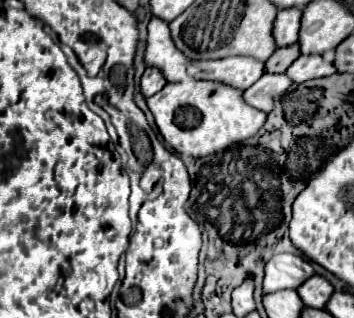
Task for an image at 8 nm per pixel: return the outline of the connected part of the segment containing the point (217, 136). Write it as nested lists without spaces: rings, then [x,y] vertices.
[[[186,80],[180,84],[166,84],[158,94],[146,100],[158,132],[164,142],[182,156],[204,158],[224,150],[236,142],[252,138],[264,124],[266,114],[248,106],[240,90],[208,80]]]

